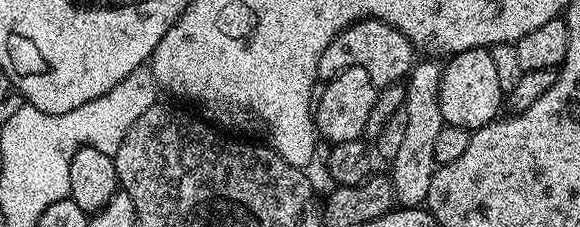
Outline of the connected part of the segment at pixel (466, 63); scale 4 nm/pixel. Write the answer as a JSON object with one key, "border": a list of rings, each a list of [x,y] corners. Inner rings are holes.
{"border":[[[482,47],[466,49],[443,64],[440,73],[440,112],[447,126],[461,127],[471,132],[485,127],[501,114],[500,103],[502,107],[505,95],[506,92],[498,85],[491,50]]]}

